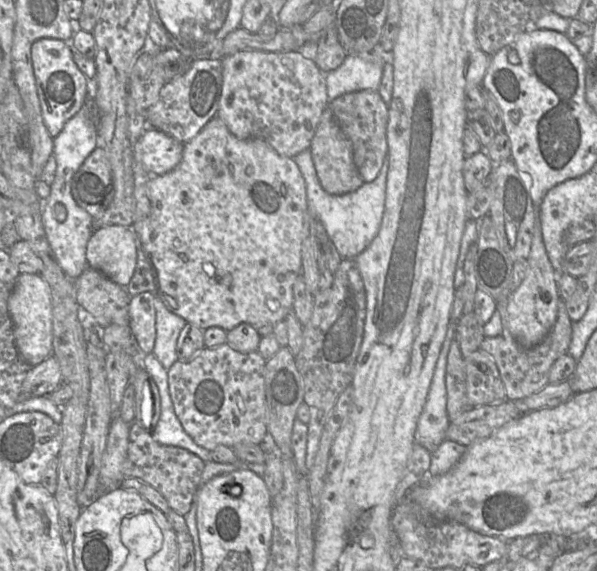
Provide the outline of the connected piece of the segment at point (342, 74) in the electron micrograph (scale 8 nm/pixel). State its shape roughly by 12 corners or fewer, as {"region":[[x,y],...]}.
{"region":[[375,52],[347,54],[326,74],[329,102],[378,92],[385,62]]}

